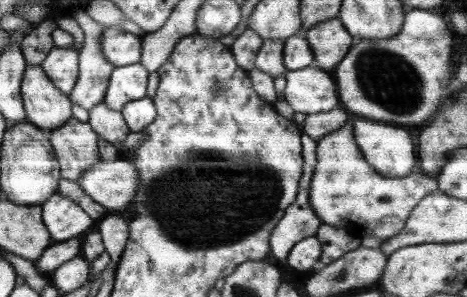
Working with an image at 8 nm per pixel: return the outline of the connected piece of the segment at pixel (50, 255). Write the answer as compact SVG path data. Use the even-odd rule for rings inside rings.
M77 235L48 248L40 258L37 258L37 266L35 265L37 272L49 276L57 268L60 268L61 264L80 255L83 238L83 235Z

